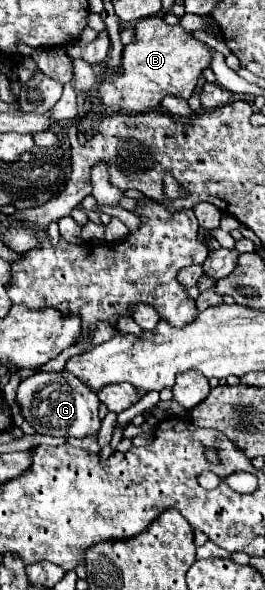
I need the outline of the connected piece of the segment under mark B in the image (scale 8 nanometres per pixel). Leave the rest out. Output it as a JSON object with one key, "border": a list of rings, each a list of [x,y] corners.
{"border":[[[148,17],[138,21],[136,25],[136,43],[130,43],[124,47],[124,55],[122,55],[122,65],[124,65],[124,73],[118,77],[112,75],[104,75],[104,83],[98,89],[98,97],[100,103],[104,107],[110,109],[126,109],[132,113],[144,113],[146,109],[154,109],[160,105],[160,101],[166,95],[176,95],[176,97],[184,97],[188,99],[198,83],[198,77],[202,75],[202,71],[206,67],[210,67],[212,61],[212,51],[198,39],[192,37],[190,31],[184,31],[180,25],[168,25],[162,17]]]}

